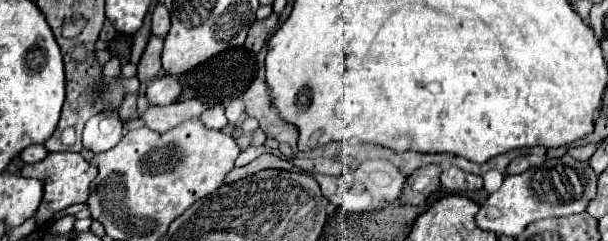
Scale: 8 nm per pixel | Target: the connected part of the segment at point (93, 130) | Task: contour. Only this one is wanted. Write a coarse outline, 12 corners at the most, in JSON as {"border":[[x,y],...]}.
{"border":[[98,113],[84,125],[82,143],[94,153],[122,137],[116,113]]}

